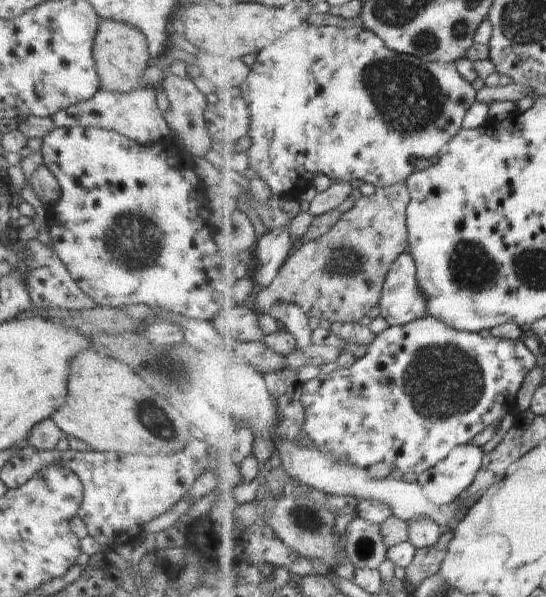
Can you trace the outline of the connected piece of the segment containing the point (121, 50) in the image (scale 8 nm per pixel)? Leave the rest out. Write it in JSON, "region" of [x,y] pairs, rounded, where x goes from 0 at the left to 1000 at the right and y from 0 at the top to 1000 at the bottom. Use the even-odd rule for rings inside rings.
{"region":[[[185,32],[176,52],[170,95],[185,151],[236,156],[258,144],[262,124],[278,97],[262,54],[251,47],[198,32]]]}

